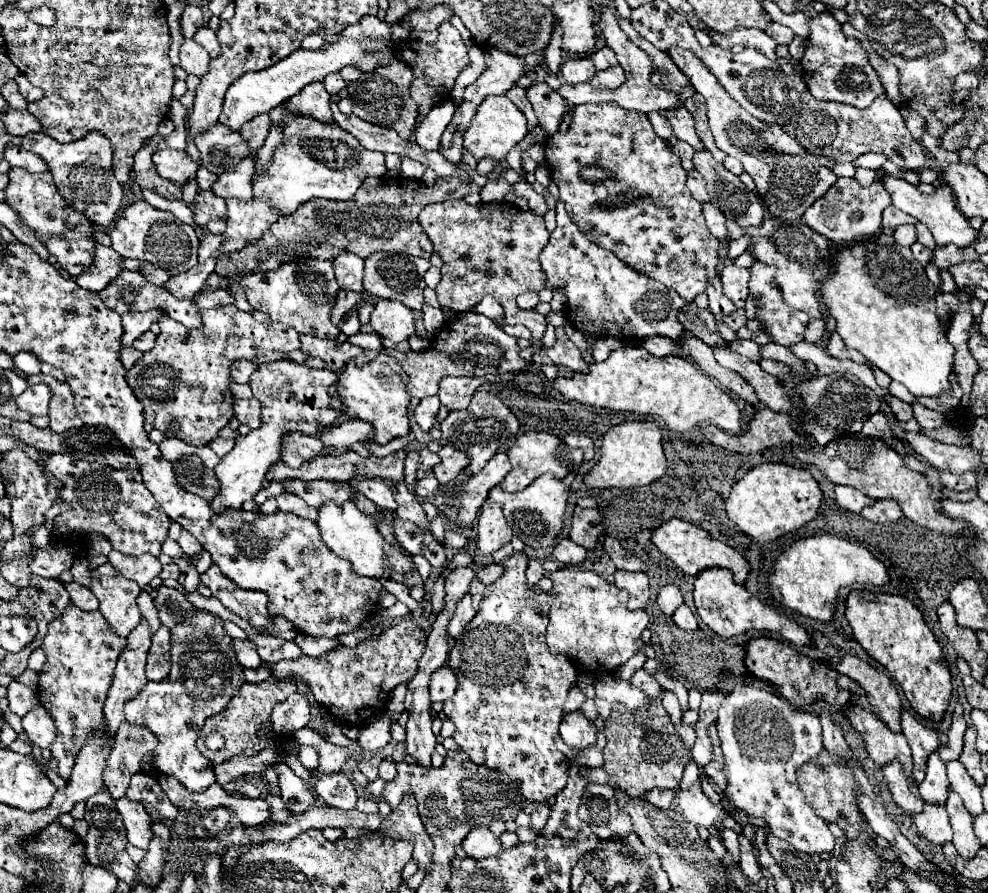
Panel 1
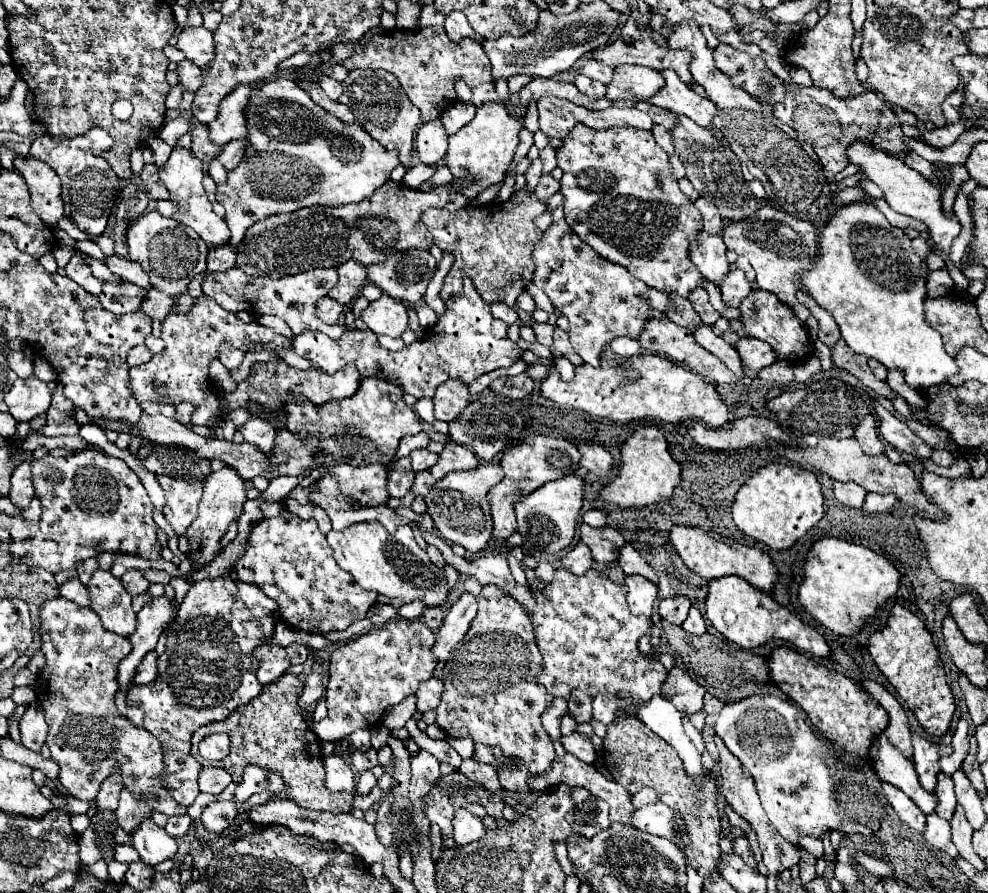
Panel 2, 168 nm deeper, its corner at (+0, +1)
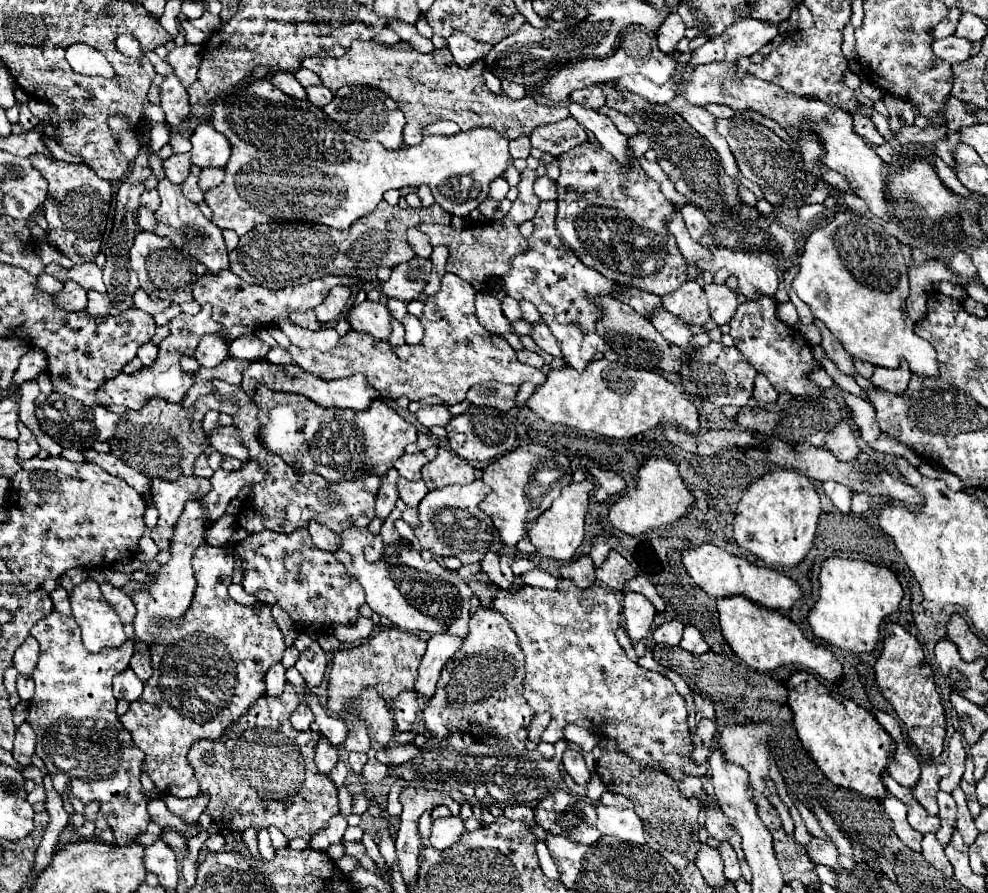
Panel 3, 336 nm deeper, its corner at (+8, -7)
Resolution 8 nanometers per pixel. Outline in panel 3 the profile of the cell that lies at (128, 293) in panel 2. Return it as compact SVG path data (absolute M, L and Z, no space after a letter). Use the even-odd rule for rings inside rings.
M96 290L88 292L86 312L88 312L90 316L106 316L106 314L108 314L108 308L110 308L108 294L100 294L100 292L96 292Z

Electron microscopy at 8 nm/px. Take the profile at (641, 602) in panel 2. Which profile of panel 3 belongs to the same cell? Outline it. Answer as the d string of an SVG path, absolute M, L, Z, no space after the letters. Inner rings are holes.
M632 590L624 592L624 618L626 618L626 632L632 640L632 644L640 642L648 636L652 622L656 616L656 608L644 598L642 594L636 594Z

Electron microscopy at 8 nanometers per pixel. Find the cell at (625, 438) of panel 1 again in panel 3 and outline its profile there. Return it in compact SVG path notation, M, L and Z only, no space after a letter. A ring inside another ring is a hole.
M650 458L642 464L636 476L636 488L612 504L608 518L614 524L614 528L630 536L640 536L656 526L678 522L680 518L692 512L692 502L694 502L694 496L682 482L678 468L666 458Z

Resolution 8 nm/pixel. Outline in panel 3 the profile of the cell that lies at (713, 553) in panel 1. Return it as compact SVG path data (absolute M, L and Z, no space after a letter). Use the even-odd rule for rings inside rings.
M702 544L698 548L684 550L682 560L684 560L684 566L686 566L690 578L713 598L728 598L728 596L740 594L762 608L776 610L782 614L788 614L790 608L794 606L794 602L802 598L802 588L794 580L784 576L782 572L754 566L748 560L732 556L712 544Z

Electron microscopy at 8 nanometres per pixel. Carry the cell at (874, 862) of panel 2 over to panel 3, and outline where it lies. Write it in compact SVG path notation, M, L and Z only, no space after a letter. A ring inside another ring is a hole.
M812 835L807 846L807 852L815 863L829 866L840 872L837 850L831 842L826 842Z

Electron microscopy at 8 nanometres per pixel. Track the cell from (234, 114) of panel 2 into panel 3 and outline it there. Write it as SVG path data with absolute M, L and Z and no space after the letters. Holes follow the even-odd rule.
M206 122L196 126L196 132L190 138L190 142L192 142L192 150L190 150L192 164L200 168L224 168L226 166L230 158L228 138L212 130L212 126L208 126Z

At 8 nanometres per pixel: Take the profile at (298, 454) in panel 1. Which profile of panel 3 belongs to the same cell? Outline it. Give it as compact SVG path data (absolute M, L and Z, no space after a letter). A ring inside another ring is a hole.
M230 426L230 428L214 428L208 436L208 444L224 454L224 456L232 456L232 458L238 458L242 462L248 460L248 448L240 442L240 432L236 430L236 426Z

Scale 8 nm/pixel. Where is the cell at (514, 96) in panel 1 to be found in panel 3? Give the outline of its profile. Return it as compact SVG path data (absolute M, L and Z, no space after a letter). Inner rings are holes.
M502 82L502 90L510 96L510 98L524 98L526 96L526 88L520 86L520 84L514 84L514 82Z

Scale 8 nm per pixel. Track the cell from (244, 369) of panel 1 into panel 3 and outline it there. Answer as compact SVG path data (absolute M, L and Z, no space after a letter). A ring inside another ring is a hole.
M204 334L204 338L200 340L200 344L196 346L194 358L200 362L200 366L204 368L214 368L218 364L224 362L224 358L228 356L228 346L224 344L224 340L214 334Z

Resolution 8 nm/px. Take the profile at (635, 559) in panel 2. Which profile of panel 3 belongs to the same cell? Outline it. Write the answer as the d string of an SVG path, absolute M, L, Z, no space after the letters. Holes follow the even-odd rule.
M636 576L632 582L628 582L628 588L630 588L632 592L638 592L638 594L646 596L646 598L656 606L658 612L664 612L664 608L666 608L666 606L664 606L664 600L658 596L654 584L652 584L648 578L644 578L644 576Z

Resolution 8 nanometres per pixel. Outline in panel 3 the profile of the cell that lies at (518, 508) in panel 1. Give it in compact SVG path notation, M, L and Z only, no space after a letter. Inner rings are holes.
M584 480L584 482L572 482L566 488L562 488L562 494L552 502L550 510L544 512L538 520L536 526L530 526L528 538L532 544L538 548L538 554L554 558L554 560L572 560L578 546L584 540L584 518L588 512L588 498L590 492L594 490L594 484Z

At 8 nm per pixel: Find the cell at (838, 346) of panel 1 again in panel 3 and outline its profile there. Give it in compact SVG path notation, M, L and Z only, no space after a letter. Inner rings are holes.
M814 320L814 324L820 328L820 334L822 334L822 348L826 350L826 354L838 364L838 368L848 374L848 376L854 376L856 370L854 370L854 362L852 362L852 356L844 350L844 346L840 344L840 340L820 322L820 320Z

